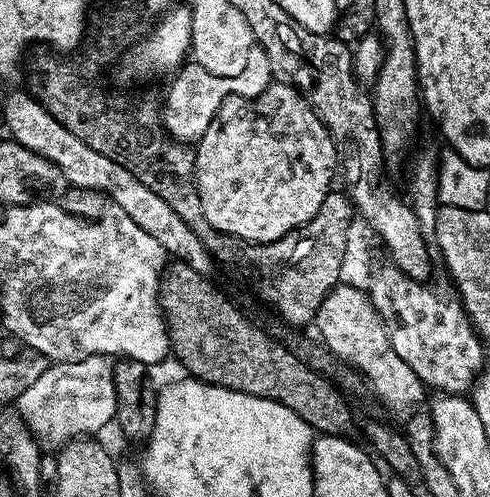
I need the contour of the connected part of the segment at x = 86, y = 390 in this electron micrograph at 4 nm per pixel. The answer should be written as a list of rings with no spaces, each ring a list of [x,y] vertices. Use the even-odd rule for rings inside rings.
[[[89,356],[83,360],[51,363],[36,382],[29,384],[18,396],[16,411],[26,421],[35,440],[46,450],[58,450],[70,440],[90,438],[116,417],[116,386],[111,361],[104,356]]]

